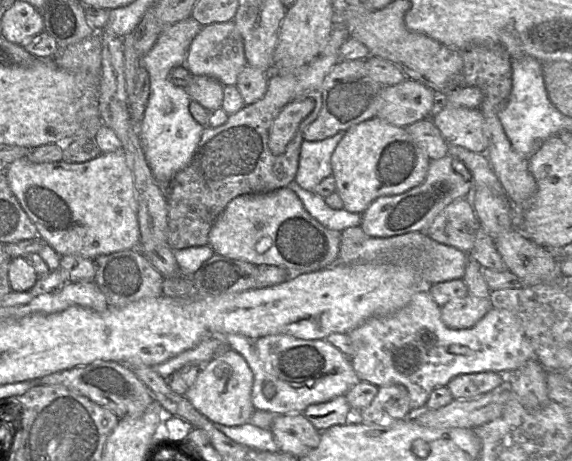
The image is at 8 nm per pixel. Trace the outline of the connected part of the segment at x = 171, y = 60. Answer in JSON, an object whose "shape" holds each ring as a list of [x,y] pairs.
{"shape":[[[192,16],[164,27],[153,47],[141,58],[141,66],[149,73],[150,94],[138,136],[152,175],[162,185],[188,165],[205,128],[190,113],[191,98],[186,89],[174,85],[169,77],[173,68],[185,65],[190,45],[202,27]]]}

